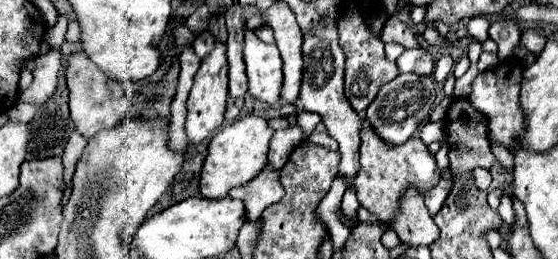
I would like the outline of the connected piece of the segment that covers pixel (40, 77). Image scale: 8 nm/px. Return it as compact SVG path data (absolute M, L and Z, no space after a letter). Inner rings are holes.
M52 50L48 54L42 54L36 58L36 66L32 70L34 80L28 86L28 90L22 92L22 96L20 96L22 102L40 106L48 100L48 96L54 94L54 88L58 82L58 72L62 68L60 60L62 60L60 50Z

